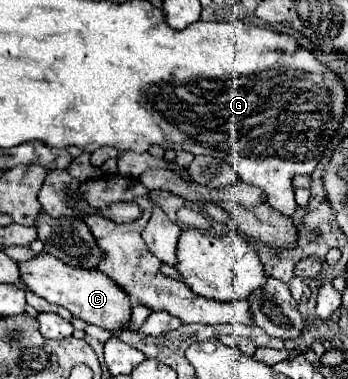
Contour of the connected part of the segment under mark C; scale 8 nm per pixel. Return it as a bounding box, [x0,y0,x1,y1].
[20,253,132,333]

